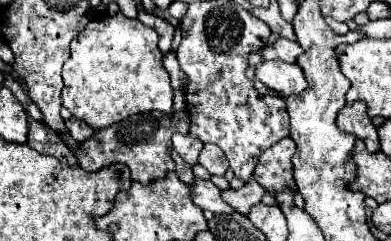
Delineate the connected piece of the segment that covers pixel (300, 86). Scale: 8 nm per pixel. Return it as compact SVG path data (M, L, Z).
M262 61L256 65L256 79L262 81L270 91L274 91L280 97L288 97L292 93L304 91L308 87L308 81L304 77L304 71L296 63L284 63L284 61Z

